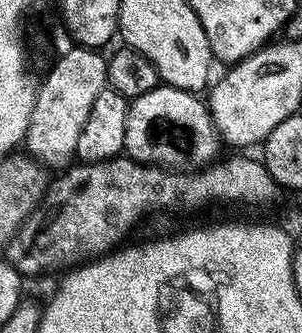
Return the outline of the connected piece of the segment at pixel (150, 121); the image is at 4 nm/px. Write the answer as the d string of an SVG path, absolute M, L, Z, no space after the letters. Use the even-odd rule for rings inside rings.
M162 83L155 91L147 91L147 95L130 100L125 153L132 161L192 171L213 164L218 160L220 149L223 149L223 142L217 134L208 104L198 94Z

